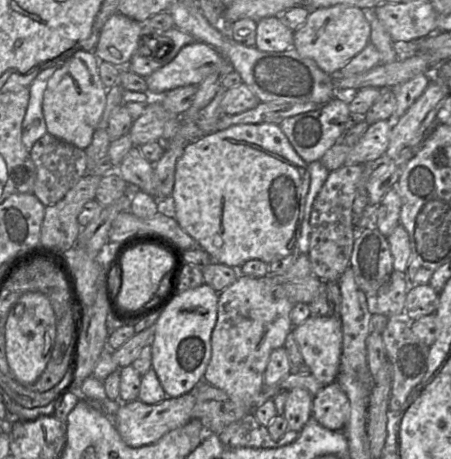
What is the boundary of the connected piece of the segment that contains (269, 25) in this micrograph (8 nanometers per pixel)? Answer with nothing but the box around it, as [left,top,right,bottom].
[255,16,294,52]

